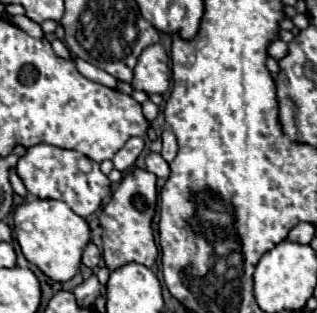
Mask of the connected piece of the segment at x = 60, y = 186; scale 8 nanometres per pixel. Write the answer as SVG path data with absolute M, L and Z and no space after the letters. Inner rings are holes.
M37 144L29 148L17 162L17 174L23 180L25 188L37 196L37 198L53 198L53 200L63 200L71 206L75 214L89 216L93 214L103 198L111 192L109 178L99 170L99 164L93 162L93 170L89 174L81 172L77 168L77 160L81 154L77 150L67 150L67 148L57 148L51 144Z

